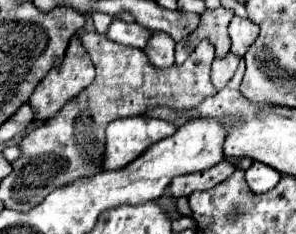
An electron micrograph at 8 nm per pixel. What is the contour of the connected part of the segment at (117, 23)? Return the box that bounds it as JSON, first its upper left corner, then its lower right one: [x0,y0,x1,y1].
[107,19,151,47]

